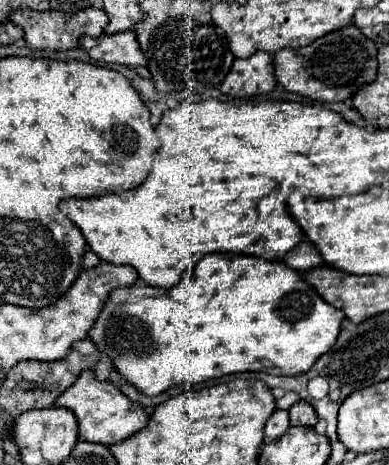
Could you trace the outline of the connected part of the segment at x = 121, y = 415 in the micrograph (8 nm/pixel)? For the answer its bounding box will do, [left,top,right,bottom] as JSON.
[56,370,148,446]

